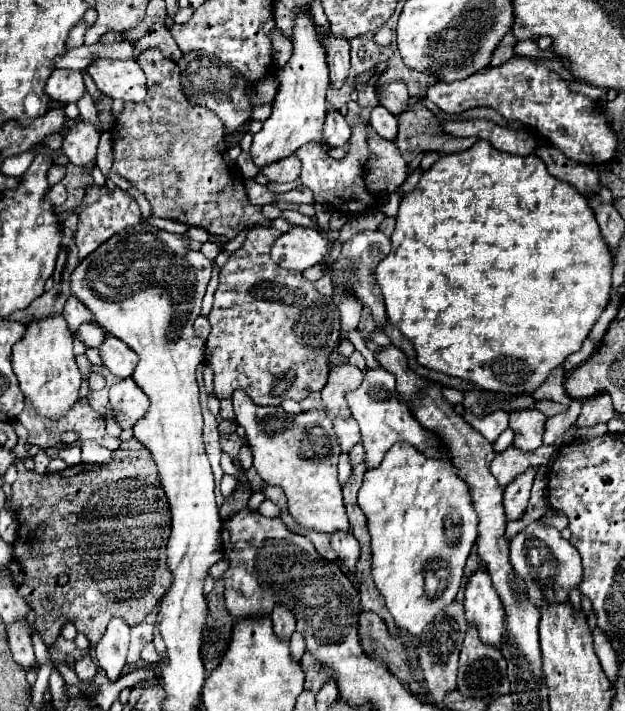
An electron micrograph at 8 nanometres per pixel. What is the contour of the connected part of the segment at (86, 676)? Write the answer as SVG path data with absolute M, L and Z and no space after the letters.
M84 657L84 659L80 659L76 663L76 675L78 675L78 679L82 683L92 683L94 677L96 677L96 673L98 673L98 667L92 663L90 657Z

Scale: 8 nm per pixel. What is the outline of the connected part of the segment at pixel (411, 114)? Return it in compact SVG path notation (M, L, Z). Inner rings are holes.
M412 103L406 113L400 115L400 139L396 147L400 155L410 163L420 151L456 153L472 147L476 137L452 137L442 131L442 123L426 109L426 105Z

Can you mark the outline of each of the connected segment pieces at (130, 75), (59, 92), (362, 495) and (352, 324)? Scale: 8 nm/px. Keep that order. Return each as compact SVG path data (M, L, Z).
M98 59L88 67L88 73L96 87L110 99L138 103L144 101L148 93L144 71L136 61Z
M54 69L44 91L60 103L78 101L84 95L84 83L82 77L72 77L72 71L68 69Z
M398 443L386 453L378 469L366 471L364 483L358 491L358 505L368 519L368 531L372 537L374 583L384 595L396 627L410 635L422 635L434 617L456 599L466 559L476 543L478 515L470 501L468 485L456 475L456 467L446 457L428 459L412 445Z
M344 295L340 301L340 319L342 319L342 331L340 331L340 339L348 339L348 333L354 331L360 323L360 303L356 301L354 295Z

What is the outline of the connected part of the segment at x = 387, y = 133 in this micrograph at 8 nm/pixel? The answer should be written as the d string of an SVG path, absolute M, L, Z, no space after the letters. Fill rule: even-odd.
M376 105L370 109L370 125L376 129L376 133L384 139L396 139L398 133L398 119L388 113L388 109L384 109L382 105Z

